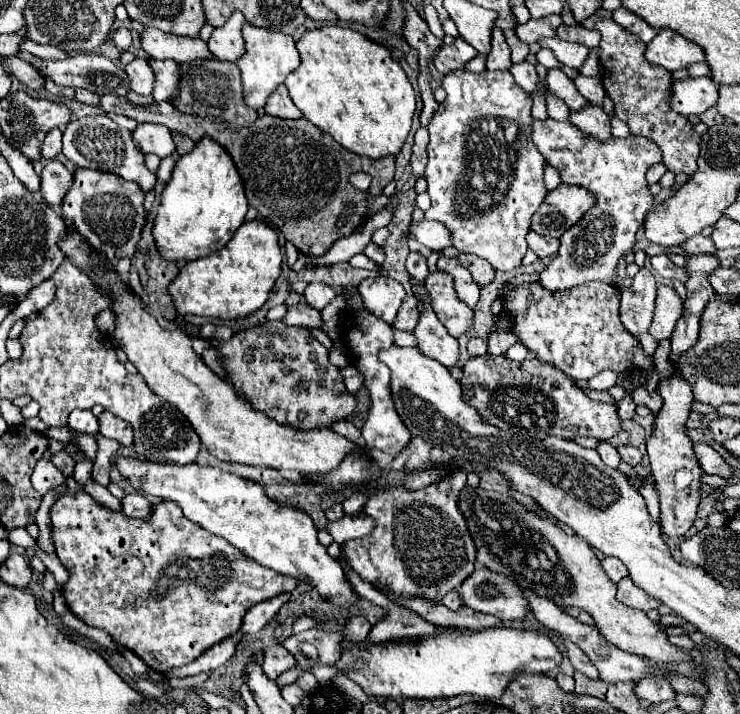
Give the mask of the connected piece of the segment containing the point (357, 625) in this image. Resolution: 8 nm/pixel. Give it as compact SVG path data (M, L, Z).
M361 614L359 616L351 616L347 626L341 628L341 632L345 634L347 642L363 642L367 638L367 634L371 632L371 624Z

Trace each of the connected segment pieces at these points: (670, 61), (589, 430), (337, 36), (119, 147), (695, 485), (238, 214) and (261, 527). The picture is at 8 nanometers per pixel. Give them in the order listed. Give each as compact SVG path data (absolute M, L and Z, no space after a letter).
M659 30L659 34L647 44L645 58L665 70L673 72L679 68L687 68L695 62L705 62L705 54L693 42L677 36L673 30Z
M475 356L463 366L463 400L473 406L485 422L509 432L527 432L529 436L547 438L577 438L593 436L597 440L609 440L619 434L621 420L615 404L593 402L583 390L579 390L567 374L545 366L545 362L523 360L515 362L505 356Z
M341 26L307 30L297 42L297 50L301 54L301 66L287 76L285 86L293 104L303 112L303 116L323 132L331 134L335 142L353 154L367 156L371 160L397 156L411 130L411 120L415 114L415 92L399 62L391 58L389 50L371 42L363 34Z
M91 114L71 120L63 132L63 154L77 168L93 168L101 172L119 174L125 180L137 182L143 188L143 192L149 192L157 182L155 174L151 174L145 166L143 152L137 150L137 146L133 144L131 132L127 128L117 126L105 114Z
M673 374L673 378L663 380L659 384L659 394L665 400L659 416L655 416L653 436L647 440L647 454L651 460L651 476L655 480L655 488L659 494L659 508L661 508L661 534L669 538L683 536L693 520L701 500L699 486L701 486L701 468L693 454L693 442L685 434L685 422L691 412L693 392L681 374Z
M203 138L203 142L195 144L193 152L177 160L161 194L151 232L161 258L171 262L191 262L221 250L243 224L245 214L247 198L239 174L235 174L235 164L219 144L211 142L211 138Z
M119 458L117 470L147 496L177 502L191 522L229 540L255 562L279 574L289 574L301 582L311 584L323 598L333 600L335 604L349 604L355 600L355 590L349 584L341 564L333 560L319 544L317 528L309 514L293 506L277 504L265 494L261 484L219 468L205 468L199 464L179 466L143 462L137 458Z

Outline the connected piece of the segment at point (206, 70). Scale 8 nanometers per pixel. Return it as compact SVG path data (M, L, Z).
M193 60L179 64L179 94L169 100L179 112L195 114L201 118L221 118L229 124L251 126L257 120L257 110L251 110L243 102L241 76L237 64L211 60Z

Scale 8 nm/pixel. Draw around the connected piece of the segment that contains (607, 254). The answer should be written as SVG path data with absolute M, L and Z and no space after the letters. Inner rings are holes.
M533 118L531 140L543 154L545 162L559 172L562 183L581 186L595 196L595 204L585 212L583 220L579 220L559 238L559 254L541 272L539 282L553 292L581 286L589 280L601 280L617 286L613 274L617 262L629 250L633 250L635 234L641 228L645 214L653 206L653 194L649 192L645 172L649 166L661 162L661 148L653 140L635 134L629 138L609 138L601 142L579 132L569 120L557 122L551 118Z

